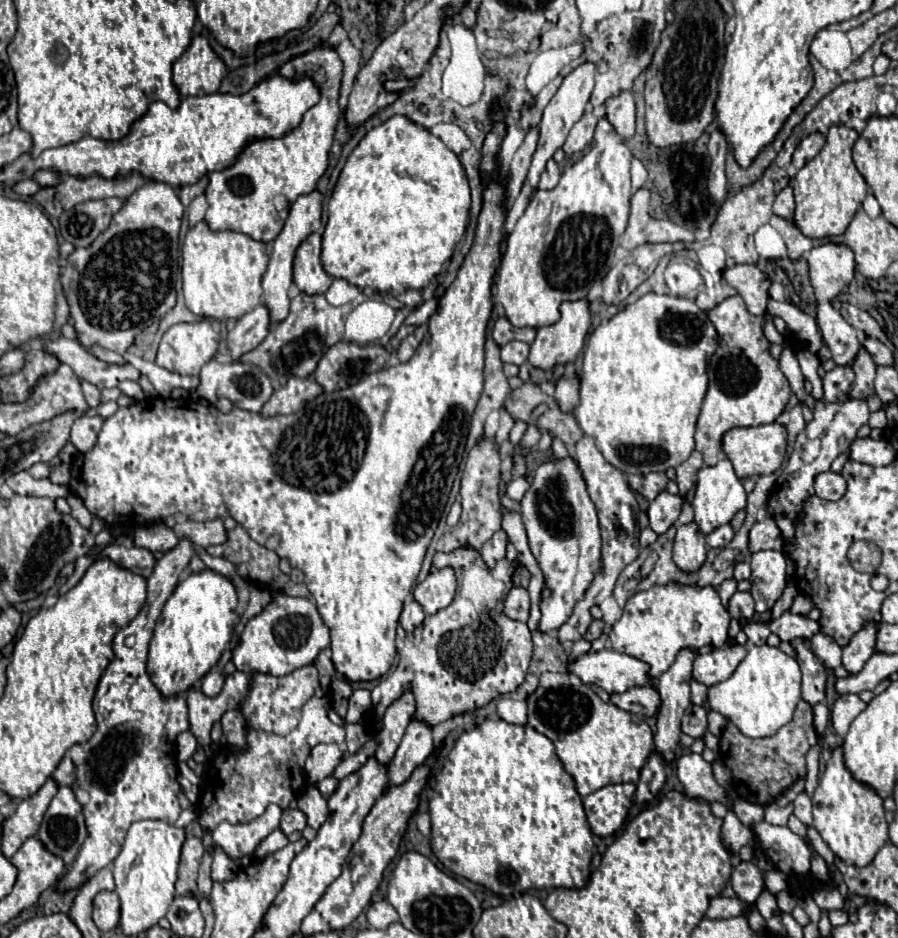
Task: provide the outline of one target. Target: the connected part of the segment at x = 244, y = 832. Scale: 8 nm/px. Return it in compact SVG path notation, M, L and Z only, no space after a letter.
M270 804L262 816L248 824L230 824L230 822L220 822L212 830L214 844L224 848L224 852L230 858L240 858L246 854L252 854L256 850L256 844L260 844L262 838L272 832L272 828L278 826L282 816L282 808L276 804Z

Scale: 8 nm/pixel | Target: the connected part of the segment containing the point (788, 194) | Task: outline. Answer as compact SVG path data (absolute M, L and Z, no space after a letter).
M784 188L776 200L774 200L774 214L782 216L786 220L792 220L794 216L794 196L792 196L792 188Z

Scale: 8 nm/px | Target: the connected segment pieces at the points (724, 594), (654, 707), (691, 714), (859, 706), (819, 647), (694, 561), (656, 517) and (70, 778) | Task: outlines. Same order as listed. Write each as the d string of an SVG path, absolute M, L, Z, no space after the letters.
M730 578L730 580L724 580L722 584L720 584L720 588L718 588L718 594L720 594L720 598L722 598L722 602L724 602L724 606L726 606L726 602L730 600L730 596L736 592L736 580L734 578Z
M644 686L644 688L630 688L622 694L610 694L610 702L632 714L654 716L660 706L660 696L654 688Z
M690 704L686 708L684 718L682 718L682 732L692 738L704 736L704 732L706 732L706 708L704 706Z
M844 694L836 700L832 708L832 724L834 730L844 736L852 724L852 720L866 708L866 702L860 700L858 694Z
M818 632L816 636L810 638L812 642L812 650L814 654L824 662L826 668L838 668L842 666L842 648L836 644L836 640L832 640L830 636Z
M696 522L680 524L674 542L674 562L678 568L692 572L704 564L706 536L698 530Z
M660 492L648 508L648 516L650 516L650 528L656 534L664 534L680 516L680 506L682 506L682 498L674 496L670 492Z
M66 754L66 756L62 758L62 762L58 764L58 768L52 772L52 780L54 780L58 786L72 786L72 784L74 784L74 772L76 772L76 768L74 768L70 756Z

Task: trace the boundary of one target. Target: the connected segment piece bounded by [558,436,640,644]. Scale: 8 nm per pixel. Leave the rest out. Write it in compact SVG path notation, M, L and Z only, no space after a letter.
M584 436L576 444L574 460L580 466L580 472L582 472L586 484L588 484L590 498L596 504L596 512L598 512L598 520L600 520L600 532L602 532L602 560L604 560L604 566L602 566L600 574L596 576L596 580L592 582L592 586L588 588L584 600L576 604L568 624L564 624L558 630L558 642L560 644L576 642L576 640L584 638L584 634L588 630L588 624L592 622L590 606L600 604L604 598L608 598L612 594L616 578L620 576L624 566L628 566L630 562L636 560L636 556L640 552L640 548L638 548L638 534L640 534L640 530L636 526L638 502L636 502L635 492L632 492L632 488L624 480L622 472L604 460L604 456L600 454L600 450L596 448L596 444L594 444L594 440L590 436Z

